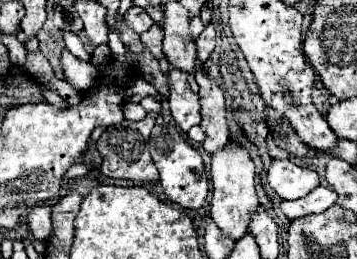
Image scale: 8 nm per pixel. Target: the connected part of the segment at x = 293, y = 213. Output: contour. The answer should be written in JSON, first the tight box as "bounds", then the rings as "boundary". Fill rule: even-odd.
{"bounds":[279,187,337,219],"boundary":[[[315,187],[309,195],[295,199],[295,201],[283,201],[279,207],[289,219],[299,219],[311,213],[321,213],[329,209],[337,201],[337,195],[329,187]]]}

